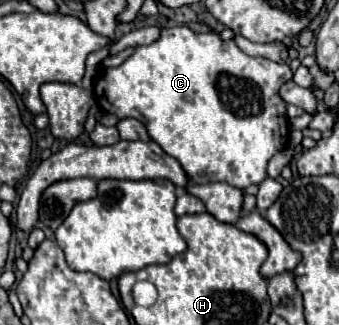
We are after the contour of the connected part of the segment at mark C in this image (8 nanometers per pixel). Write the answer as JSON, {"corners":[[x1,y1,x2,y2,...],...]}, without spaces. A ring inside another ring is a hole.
{"corners":[[175,26,175,28,163,28,161,38,149,46,137,46,135,54,131,58,127,58,121,66,117,68,107,68,103,74,99,74,99,78,95,80,95,98,97,104,101,106,103,112,115,114,117,118,139,118,147,132,149,138,155,140,169,156,173,156,175,160,181,162,185,174,189,176,191,182,195,184,209,184,209,182,227,182,235,188,245,190,251,184,261,184,267,178,267,162,271,156,275,156,277,152,281,152,287,146,287,136,289,136,289,118,287,118,287,106,285,102,279,98,279,86,283,82,289,82,293,76,291,68,287,64,279,64,279,62,271,62,267,58,253,58,247,56,245,52,241,52,233,40,223,42,215,32,205,32,205,34,195,34,189,26],[227,72,227,98,219,96,219,88,217,88,217,80,221,74]]}

